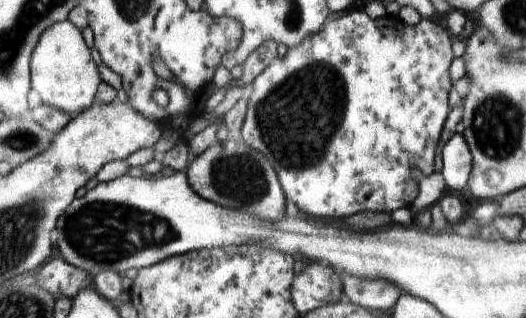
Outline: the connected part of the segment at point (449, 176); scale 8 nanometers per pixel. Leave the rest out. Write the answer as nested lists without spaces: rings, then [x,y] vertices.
[[[455,133],[442,149],[443,168],[441,171],[445,184],[454,191],[462,191],[468,187],[470,170],[473,164],[472,154],[464,136]]]

